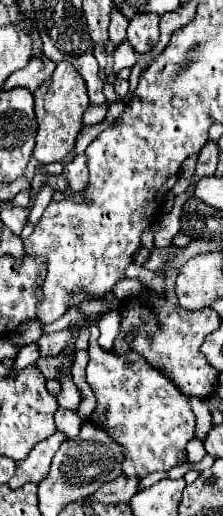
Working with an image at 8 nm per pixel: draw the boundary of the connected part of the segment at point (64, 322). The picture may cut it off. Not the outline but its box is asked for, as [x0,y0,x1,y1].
[42,309,196,479]

